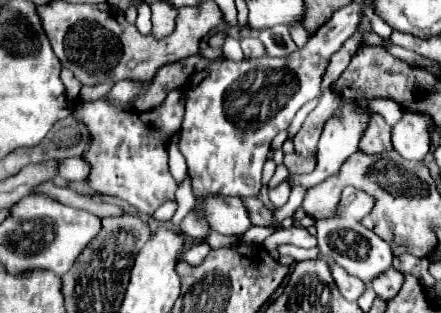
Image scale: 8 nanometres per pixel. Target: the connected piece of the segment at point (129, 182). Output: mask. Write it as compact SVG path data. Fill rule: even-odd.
M174 90L166 96L162 108L150 112L134 112L116 108L108 94L92 102L76 102L72 116L88 126L88 146L82 158L90 166L86 178L88 186L100 194L116 196L134 206L138 212L152 214L158 206L168 200L176 200L174 192L178 188L176 180L168 170L168 150L166 144L172 134L180 128L184 116L182 92ZM94 114L94 122L86 122Z

